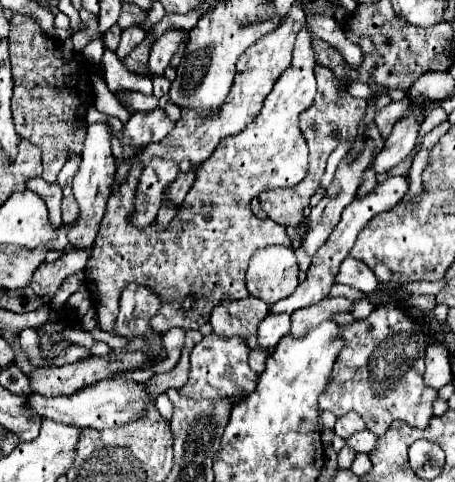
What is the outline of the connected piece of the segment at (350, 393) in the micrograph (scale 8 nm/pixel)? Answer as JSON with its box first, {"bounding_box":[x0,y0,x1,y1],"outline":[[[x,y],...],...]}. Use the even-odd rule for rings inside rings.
{"bounding_box":[318,300,438,436],"outline":[[[380,300],[368,318],[354,320],[352,324],[340,326],[344,338],[344,348],[336,356],[332,378],[326,390],[320,394],[318,404],[321,410],[330,410],[336,416],[346,412],[358,412],[366,428],[376,436],[382,436],[394,420],[404,420],[410,426],[426,428],[434,416],[432,404],[438,398],[438,390],[432,390],[424,384],[424,352],[426,352],[426,334],[420,326],[404,312],[402,306]],[[372,362],[388,362],[380,372],[382,384],[376,384],[376,378],[370,372]],[[410,362],[410,368],[402,372],[402,364]]]}

